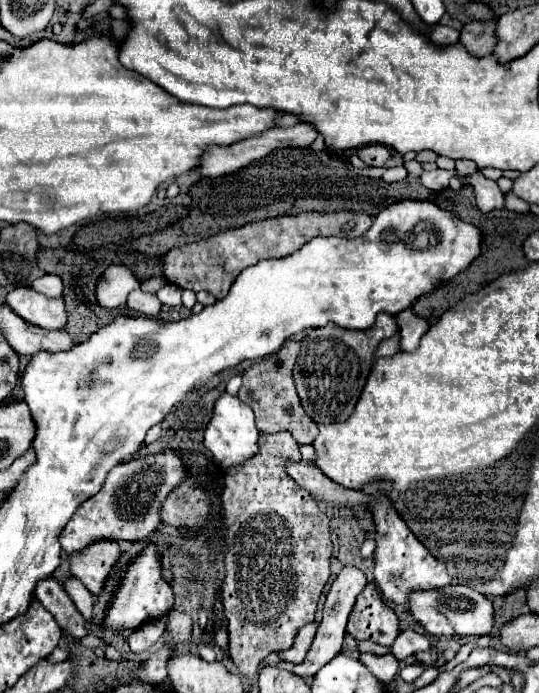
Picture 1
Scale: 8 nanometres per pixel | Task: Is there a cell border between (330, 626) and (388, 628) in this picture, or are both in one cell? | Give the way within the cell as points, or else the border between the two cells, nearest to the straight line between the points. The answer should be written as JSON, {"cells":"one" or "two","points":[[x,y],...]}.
{"cells":"two","points":[[347,632],[346,626],[350,614],[352,613],[353,607],[355,606],[356,600],[358,599],[358,596],[365,591],[367,583],[371,581]]}

